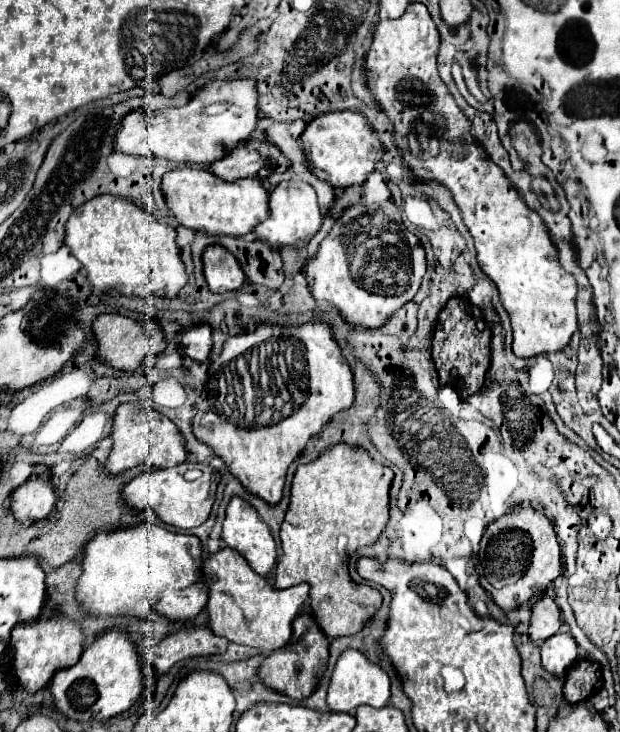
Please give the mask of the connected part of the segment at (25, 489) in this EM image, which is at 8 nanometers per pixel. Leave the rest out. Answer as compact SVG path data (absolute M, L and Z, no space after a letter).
M31 475L21 487L11 493L9 511L19 523L35 523L45 519L57 503L57 493L49 483L49 477Z

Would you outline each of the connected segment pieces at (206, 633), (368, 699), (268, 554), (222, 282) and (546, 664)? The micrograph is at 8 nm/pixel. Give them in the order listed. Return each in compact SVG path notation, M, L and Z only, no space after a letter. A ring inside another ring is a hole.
M189 627L167 635L153 649L141 647L141 659L157 675L165 675L181 659L225 653L227 645L229 641L217 637L209 627Z
M347 649L341 653L341 657L335 665L335 671L333 671L333 677L331 677L331 683L327 689L327 705L333 713L353 713L359 705L385 707L389 701L389 695L391 695L389 687L391 687L391 681L379 665L367 661L363 653L359 653L355 649Z
M233 497L227 505L227 515L223 521L223 531L221 531L221 539L227 543L227 547L239 551L243 555L243 559L247 559L249 567L261 575L267 577L277 561L277 549L275 549L275 541L271 537L271 531L267 527L267 523L263 523L259 519L259 515L255 513L255 509L245 503L241 497Z
M211 245L203 251L203 275L213 293L231 293L245 283L245 273L237 259L219 245Z
M557 633L541 645L541 665L551 675L565 677L567 669L577 661L577 643L569 633Z

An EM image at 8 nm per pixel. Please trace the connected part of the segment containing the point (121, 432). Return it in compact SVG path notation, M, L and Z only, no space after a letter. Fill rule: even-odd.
M125 403L119 405L113 417L113 449L107 457L105 469L111 475L121 475L123 471L137 467L137 465L153 465L153 467L173 467L187 461L187 449L185 439L179 433L177 425L169 421L165 415L157 413L155 409L145 407L143 403Z

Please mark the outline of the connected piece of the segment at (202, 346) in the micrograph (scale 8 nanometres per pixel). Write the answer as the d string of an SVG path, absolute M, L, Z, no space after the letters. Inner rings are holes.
M195 325L183 331L181 335L181 351L193 361L207 361L211 351L211 327L209 325Z

